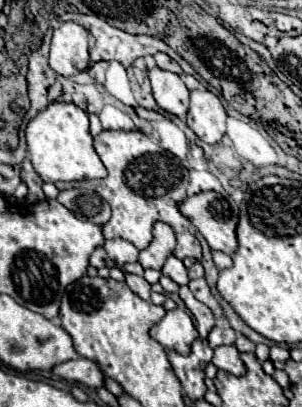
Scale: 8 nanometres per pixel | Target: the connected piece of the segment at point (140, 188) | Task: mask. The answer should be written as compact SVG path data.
M101 131L95 135L95 151L101 155L103 165L107 167L109 175L105 179L95 181L57 181L55 187L59 191L73 189L73 187L85 187L99 193L105 201L109 201L113 209L113 217L103 225L103 235L107 239L127 239L131 241L139 251L145 249L151 241L151 229L155 221L165 221L173 227L177 235L177 247L175 255L179 259L193 257L201 259L201 243L191 231L189 219L181 213L181 201L187 197L189 187L189 171L185 169L183 161L177 159L173 153L165 151L157 141L147 137L141 131Z

